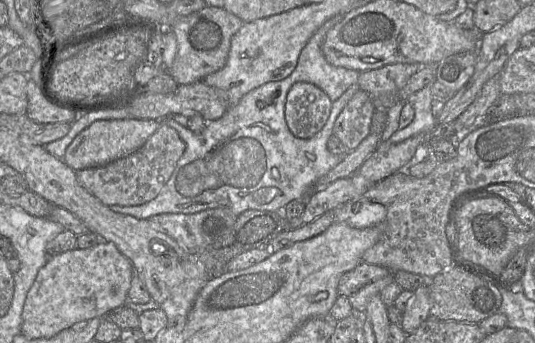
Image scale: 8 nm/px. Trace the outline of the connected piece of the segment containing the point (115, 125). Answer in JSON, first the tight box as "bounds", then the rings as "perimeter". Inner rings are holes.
{"bounds":[63,120,161,171],"perimeter":[[[99,120],[81,131],[68,145],[63,161],[74,171],[102,167],[139,150],[159,128],[161,120]]]}

